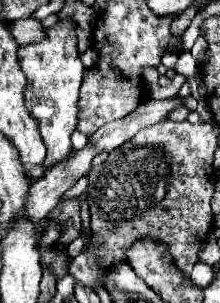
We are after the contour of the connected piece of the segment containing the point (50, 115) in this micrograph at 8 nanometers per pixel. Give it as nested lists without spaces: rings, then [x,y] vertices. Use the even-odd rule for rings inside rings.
[[[59,20],[53,28],[47,30],[45,40],[21,46],[19,60],[27,76],[25,104],[29,114],[37,120],[41,138],[47,146],[47,158],[43,162],[43,168],[51,168],[71,154],[71,134],[75,132],[79,122],[79,88],[83,82],[85,66],[81,64],[77,52],[75,22]]]

